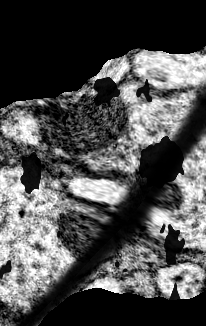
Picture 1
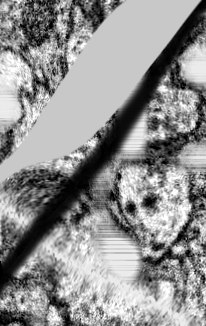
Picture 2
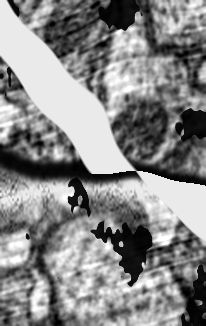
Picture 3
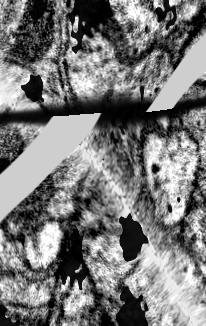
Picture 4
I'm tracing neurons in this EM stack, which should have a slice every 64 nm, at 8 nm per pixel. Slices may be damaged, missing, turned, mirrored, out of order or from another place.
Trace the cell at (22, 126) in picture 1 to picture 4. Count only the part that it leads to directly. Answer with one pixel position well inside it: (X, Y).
(46, 247)

